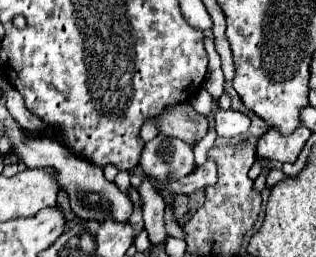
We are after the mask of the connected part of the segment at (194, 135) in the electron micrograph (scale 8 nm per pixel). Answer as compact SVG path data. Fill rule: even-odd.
M188 102L166 108L160 116L160 132L166 136L174 136L190 144L192 148L206 136L208 124L200 122L200 114Z

